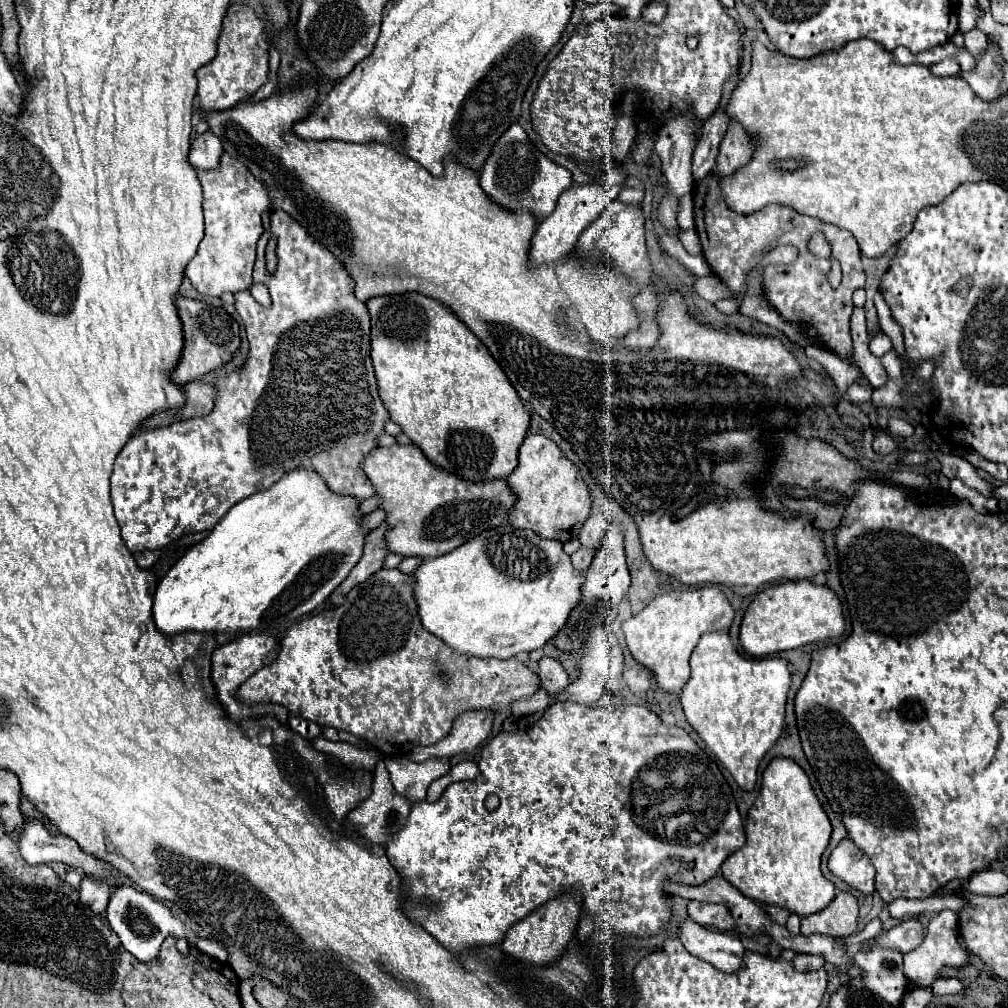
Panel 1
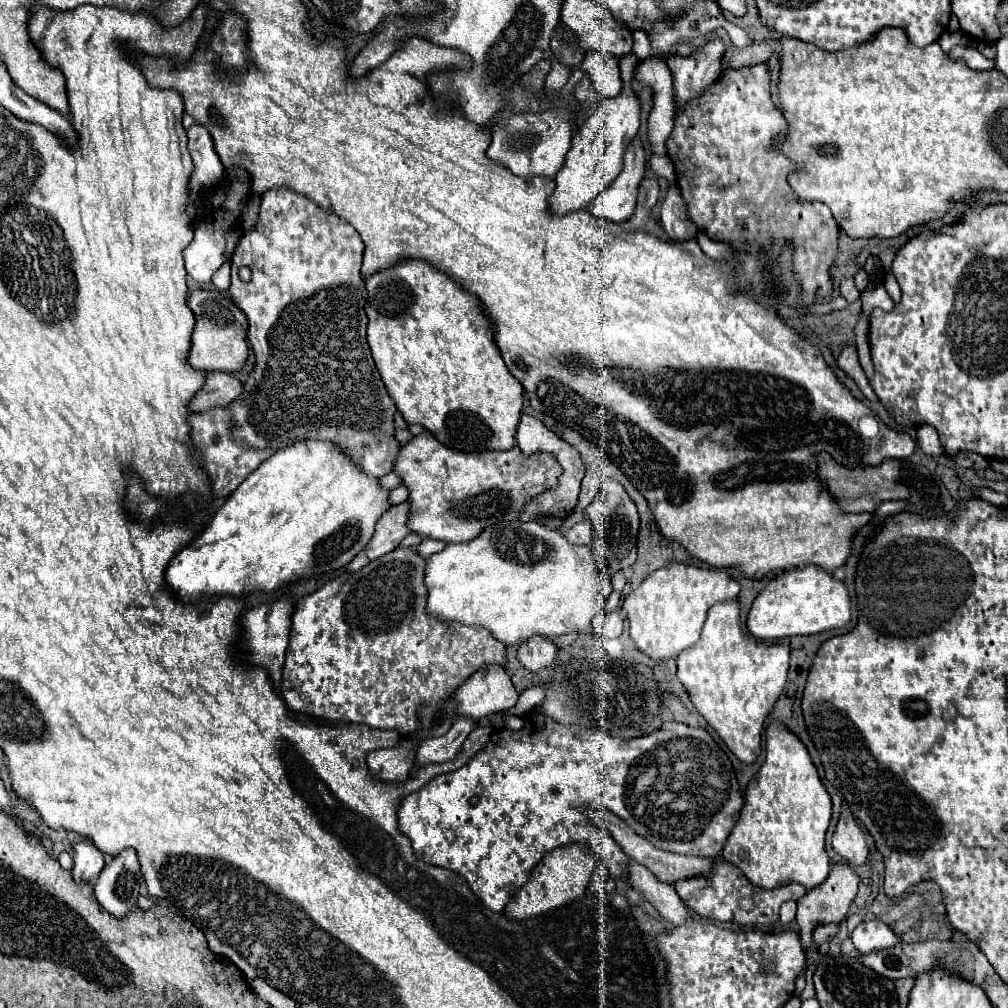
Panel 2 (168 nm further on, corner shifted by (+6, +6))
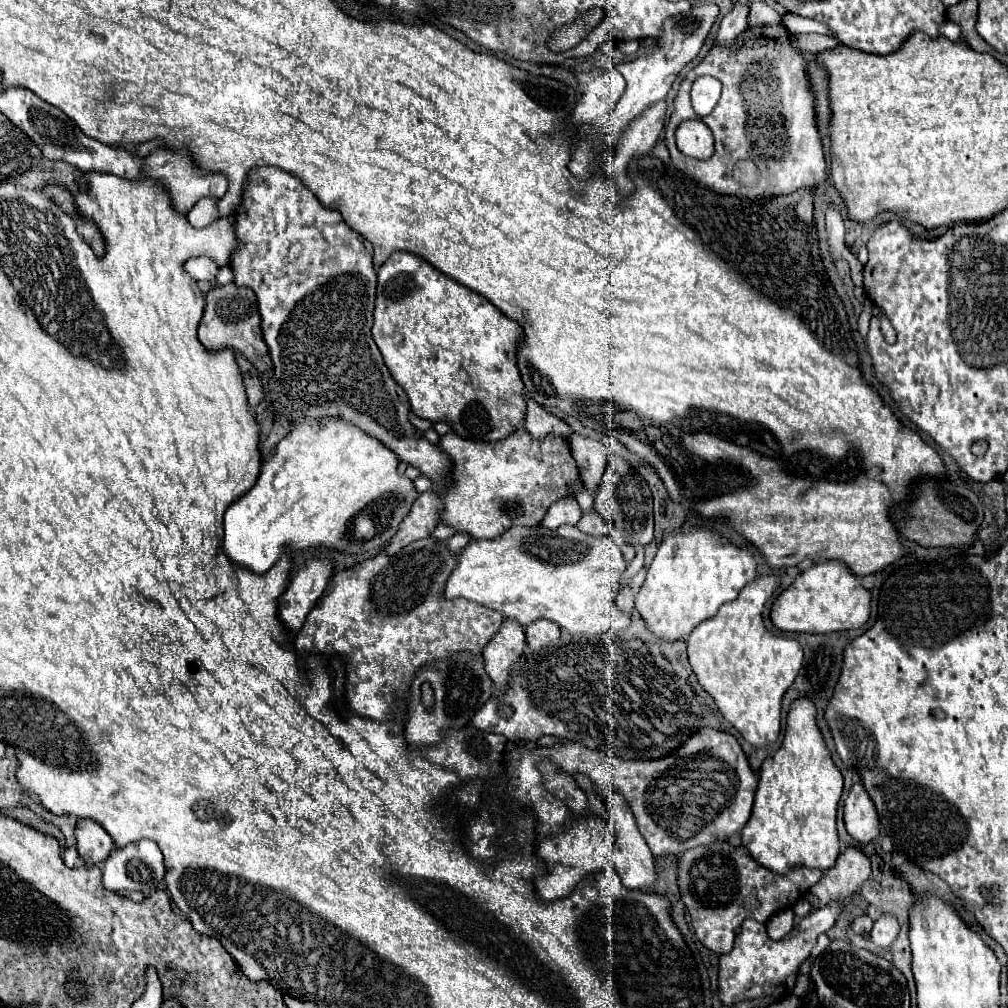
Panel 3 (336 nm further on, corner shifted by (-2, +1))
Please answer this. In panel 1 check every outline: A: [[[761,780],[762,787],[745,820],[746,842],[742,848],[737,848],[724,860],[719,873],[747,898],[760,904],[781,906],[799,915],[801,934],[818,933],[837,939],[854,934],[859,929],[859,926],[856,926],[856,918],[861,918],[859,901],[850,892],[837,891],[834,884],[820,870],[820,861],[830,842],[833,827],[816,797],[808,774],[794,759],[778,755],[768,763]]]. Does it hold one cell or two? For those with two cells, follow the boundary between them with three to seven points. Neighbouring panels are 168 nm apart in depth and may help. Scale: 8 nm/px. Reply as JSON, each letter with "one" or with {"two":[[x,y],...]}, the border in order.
{"A":{"two":[[837,891],[821,910],[801,917]]}}

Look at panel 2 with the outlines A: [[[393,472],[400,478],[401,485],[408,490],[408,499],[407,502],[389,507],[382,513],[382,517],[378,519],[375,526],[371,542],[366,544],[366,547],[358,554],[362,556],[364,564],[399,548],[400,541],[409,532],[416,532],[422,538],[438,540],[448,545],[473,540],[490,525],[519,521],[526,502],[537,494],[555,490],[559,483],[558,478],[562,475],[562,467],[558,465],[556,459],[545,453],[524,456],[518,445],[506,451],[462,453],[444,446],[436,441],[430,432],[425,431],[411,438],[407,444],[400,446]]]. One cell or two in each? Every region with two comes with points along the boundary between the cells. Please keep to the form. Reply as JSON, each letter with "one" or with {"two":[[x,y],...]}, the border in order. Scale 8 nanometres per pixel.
{"A":{"two":[[408,502],[408,516],[405,526],[410,531]]}}

